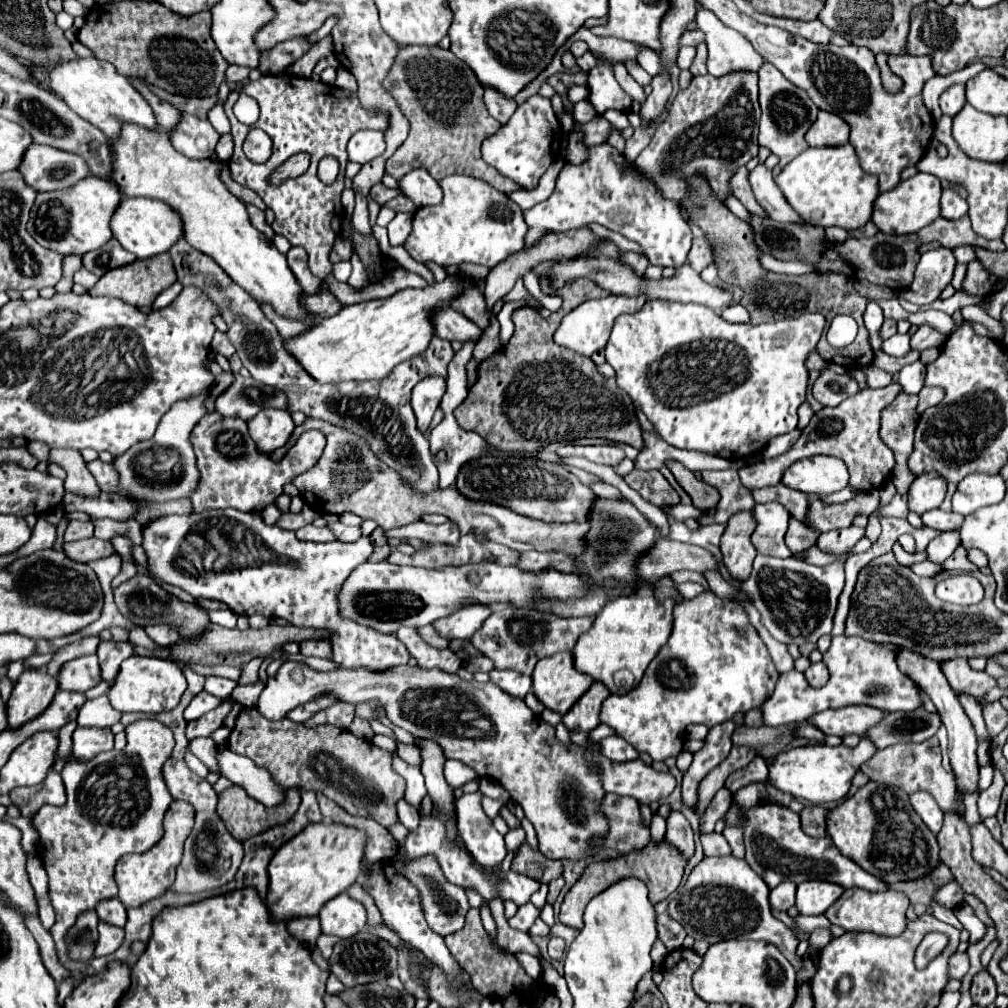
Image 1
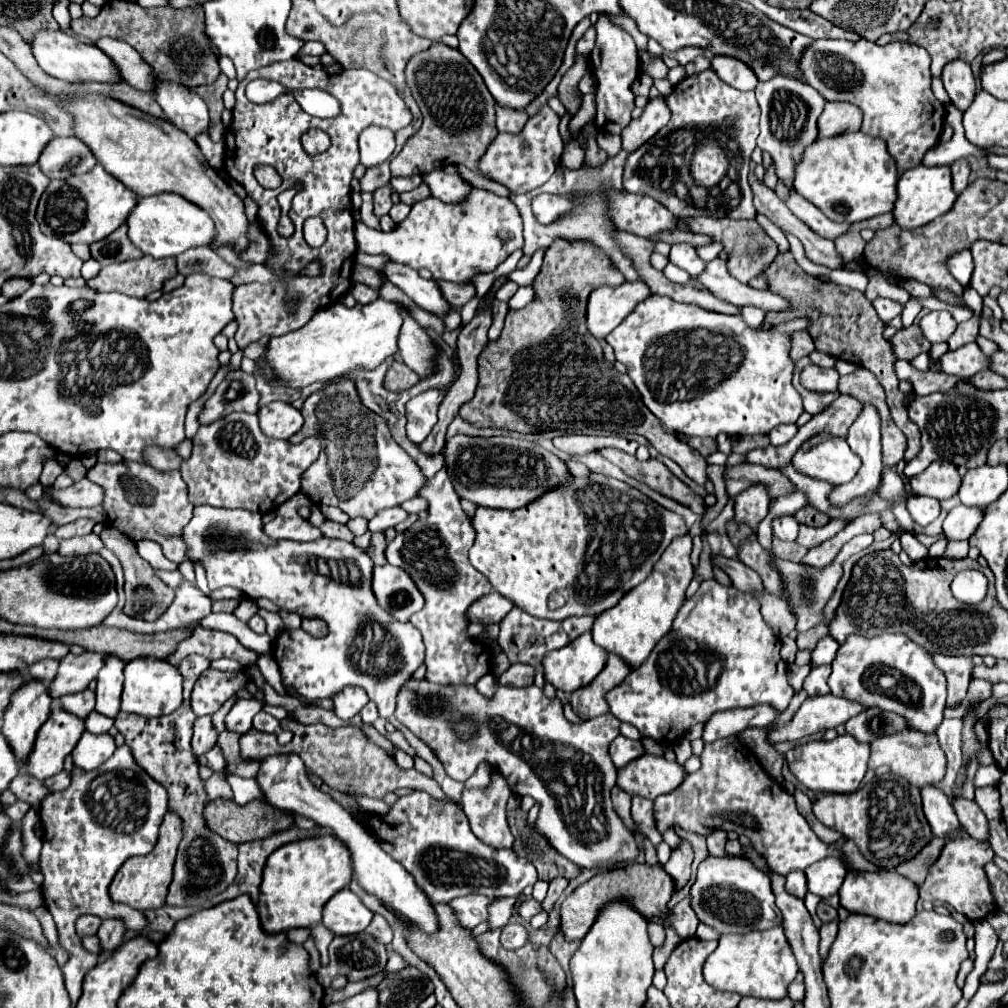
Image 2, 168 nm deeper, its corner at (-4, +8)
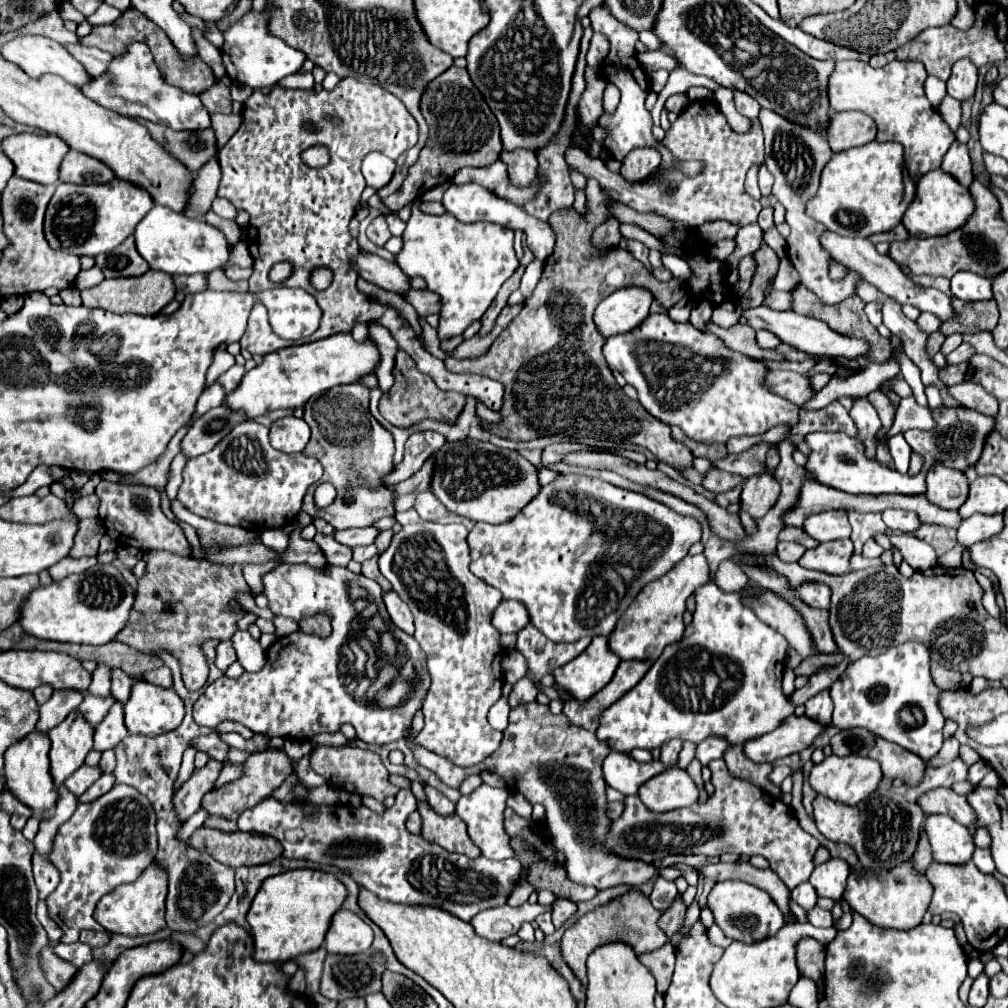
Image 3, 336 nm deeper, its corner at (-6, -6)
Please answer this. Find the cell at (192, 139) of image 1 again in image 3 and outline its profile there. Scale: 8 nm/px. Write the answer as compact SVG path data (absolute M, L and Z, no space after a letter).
M133 43L125 55L119 55L111 61L105 75L93 79L81 91L95 103L125 115L125 117L143 117L159 125L167 125L175 131L201 131L211 127L207 109L201 105L197 95L189 95L173 85L167 85L153 61L151 51L143 43Z

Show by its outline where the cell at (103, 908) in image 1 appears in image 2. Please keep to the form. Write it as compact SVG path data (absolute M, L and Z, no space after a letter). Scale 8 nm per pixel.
M103 921L103 925L97 931L99 937L99 947L101 947L101 957L107 957L111 951L115 951L125 935L125 927L121 921Z

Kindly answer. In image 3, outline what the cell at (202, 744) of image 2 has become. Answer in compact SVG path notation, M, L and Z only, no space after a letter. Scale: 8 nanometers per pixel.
M209 759L205 767L193 769L191 777L177 789L173 803L175 803L175 809L177 809L181 821L187 821L199 809L203 795L207 791L211 791L213 781L217 779L221 767L223 765L219 761Z

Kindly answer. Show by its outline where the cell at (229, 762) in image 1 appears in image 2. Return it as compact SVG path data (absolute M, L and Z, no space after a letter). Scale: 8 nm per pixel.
M289 753L289 755L267 757L265 761L261 761L261 771L257 775L257 783L261 783L261 789L273 807L283 809L283 811L291 811L291 813L301 813L301 815L317 821L323 827L331 827L337 833L337 837L351 851L355 877L365 891L369 891L381 903L395 909L399 915L407 917L423 933L437 931L437 917L433 913L431 901L425 897L425 893L421 893L417 889L417 885L413 885L413 877L409 877L409 873L405 873L405 869L401 869L401 865L397 861L393 861L393 857L389 857L379 847L379 843L373 841L373 837L369 837L369 833L365 833L365 829L355 821L355 817L349 811L345 811L339 803L335 803L327 793L319 791L309 781L305 763L301 761L299 755Z

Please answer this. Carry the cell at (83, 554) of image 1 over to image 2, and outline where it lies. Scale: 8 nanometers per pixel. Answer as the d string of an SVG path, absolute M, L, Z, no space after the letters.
M91 533L91 535L83 535L83 537L73 537L73 539L61 541L57 553L65 555L65 557L73 557L73 555L99 553L101 549L103 549L103 541L99 539L99 535Z

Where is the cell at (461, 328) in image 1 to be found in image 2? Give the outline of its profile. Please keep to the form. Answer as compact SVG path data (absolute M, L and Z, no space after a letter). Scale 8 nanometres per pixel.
M387 261L381 273L387 281L397 285L407 297L411 297L421 309L435 313L439 317L443 317L449 311L449 303L441 297L441 291L433 279L427 281L415 269L395 261Z

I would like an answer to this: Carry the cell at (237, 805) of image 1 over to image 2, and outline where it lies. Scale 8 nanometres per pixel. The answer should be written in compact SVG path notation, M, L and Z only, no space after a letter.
M215 799L211 803L205 805L205 825L215 831L217 835L225 837L227 841L241 845L253 839L265 839L271 837L277 831L285 831L293 825L293 821L289 821L289 815L281 813L281 817L273 817L273 807L265 805L263 801L251 801L249 805L241 807L241 805L233 805L233 801L225 801L225 799Z

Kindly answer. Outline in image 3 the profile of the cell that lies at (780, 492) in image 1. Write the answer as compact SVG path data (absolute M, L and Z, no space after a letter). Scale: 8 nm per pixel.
M713 469L705 475L703 487L711 493L727 493L731 489L735 489L735 485L743 485L743 477L741 475L733 475L733 473L725 473L719 469Z

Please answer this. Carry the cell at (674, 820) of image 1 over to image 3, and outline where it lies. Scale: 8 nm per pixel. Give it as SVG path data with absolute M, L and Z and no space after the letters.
M679 895L679 899L675 899L675 903L671 903L671 907L661 915L659 927L667 933L667 937L671 937L683 925L685 911L687 911L687 907L683 903L683 897Z

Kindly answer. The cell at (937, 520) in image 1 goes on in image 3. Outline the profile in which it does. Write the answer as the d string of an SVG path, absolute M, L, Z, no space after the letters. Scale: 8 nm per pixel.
M887 509L883 511L883 521L889 529L901 531L901 533L915 533L923 523L911 515L911 511L899 511L899 509Z

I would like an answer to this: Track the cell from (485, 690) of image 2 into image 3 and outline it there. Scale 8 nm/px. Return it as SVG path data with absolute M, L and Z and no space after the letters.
M501 697L501 699L495 703L495 707L489 709L489 715L487 715L489 725L491 725L493 729L503 731L503 727L507 727L507 715L509 715L509 703L507 703L505 697Z

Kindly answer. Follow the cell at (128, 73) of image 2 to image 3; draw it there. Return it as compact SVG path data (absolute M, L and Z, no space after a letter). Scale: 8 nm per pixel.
M75 43L75 45L65 45L67 51L71 55L75 55L77 61L81 61L87 69L87 73L91 73L91 77L101 77L105 73L105 65L109 65L109 61L113 59L111 53L105 53L97 47L85 47L81 43Z

